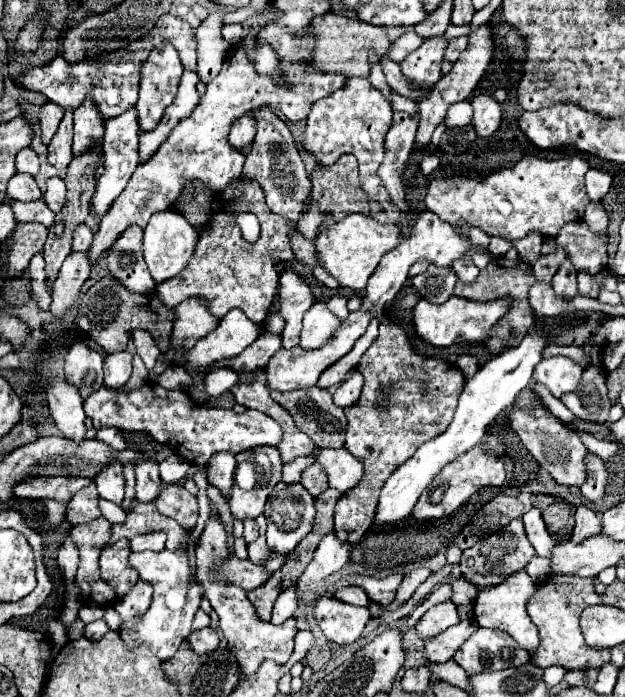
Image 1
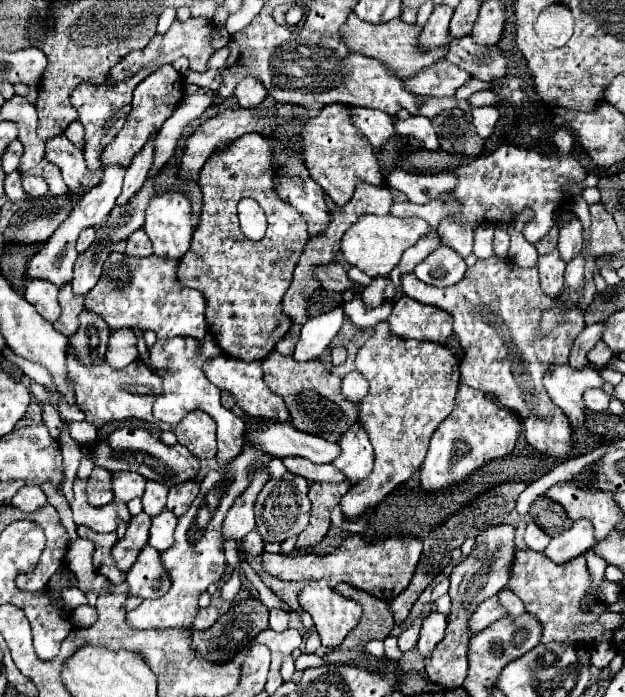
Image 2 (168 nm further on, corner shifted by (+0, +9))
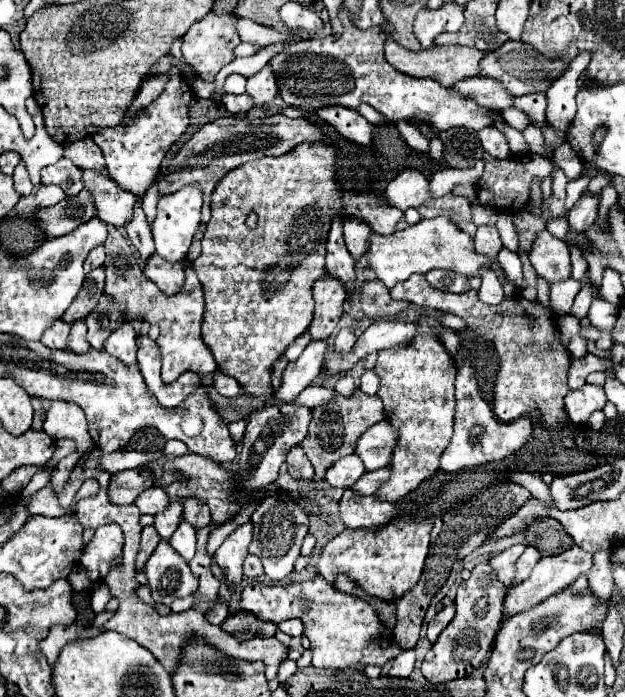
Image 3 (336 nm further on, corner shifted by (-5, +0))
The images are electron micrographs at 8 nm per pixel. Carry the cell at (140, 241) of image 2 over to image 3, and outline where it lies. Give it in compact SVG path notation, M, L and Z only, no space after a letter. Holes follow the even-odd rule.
M153 254L149 256L149 260L145 262L145 276L149 280L153 280L165 294L173 294L173 292L179 292L181 284L183 284L183 268L181 268L183 262L167 262L167 260L161 260L161 256Z

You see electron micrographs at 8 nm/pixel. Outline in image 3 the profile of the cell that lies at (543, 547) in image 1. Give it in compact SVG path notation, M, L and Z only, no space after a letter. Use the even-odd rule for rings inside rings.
M527 546L525 552L521 554L521 558L517 560L517 576L515 576L515 584L519 584L521 580L529 578L529 572L535 568L535 564L539 562L541 552L535 546Z

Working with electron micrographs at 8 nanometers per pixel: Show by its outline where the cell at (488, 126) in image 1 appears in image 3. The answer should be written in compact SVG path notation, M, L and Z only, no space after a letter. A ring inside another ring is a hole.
M495 126L481 128L479 140L481 140L485 152L489 152L491 156L495 156L495 158L507 158L509 156L509 144L507 144L505 136Z

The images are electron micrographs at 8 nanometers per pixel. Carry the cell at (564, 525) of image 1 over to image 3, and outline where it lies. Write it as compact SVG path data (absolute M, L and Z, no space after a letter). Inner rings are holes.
M537 518L527 530L527 538L531 538L529 544L537 546L543 556L553 556L575 544L563 526L553 518Z

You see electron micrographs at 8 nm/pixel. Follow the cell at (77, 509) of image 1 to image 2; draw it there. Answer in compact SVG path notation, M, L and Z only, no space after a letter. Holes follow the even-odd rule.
M94 467L90 479L88 479L88 503L94 507L108 505L114 495L112 495L112 473L102 467Z

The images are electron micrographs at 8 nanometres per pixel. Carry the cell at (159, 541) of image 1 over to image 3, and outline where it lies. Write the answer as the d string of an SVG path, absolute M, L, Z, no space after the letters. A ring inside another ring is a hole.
M181 520L179 528L173 532L173 536L167 542L179 556L183 556L187 562L191 562L191 558L195 554L195 528L191 524L187 524L185 520Z

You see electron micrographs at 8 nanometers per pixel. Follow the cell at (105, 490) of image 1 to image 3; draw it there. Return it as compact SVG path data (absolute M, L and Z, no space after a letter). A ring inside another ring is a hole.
M147 488L143 490L137 498L135 498L135 504L137 508L143 512L143 514L155 514L157 510L165 508L169 504L169 498L165 496L165 492L161 492L161 488Z

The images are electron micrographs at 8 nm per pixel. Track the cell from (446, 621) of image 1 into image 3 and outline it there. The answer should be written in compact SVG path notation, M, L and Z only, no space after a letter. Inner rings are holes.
M403 650L395 658L393 668L389 670L389 674L397 676L397 678L409 678L411 672L413 672L413 666L415 666L415 652L413 650Z

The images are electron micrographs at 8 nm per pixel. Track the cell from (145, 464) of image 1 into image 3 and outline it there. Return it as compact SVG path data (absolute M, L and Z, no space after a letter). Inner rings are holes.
M171 500L165 510L155 514L155 524L153 526L159 532L159 536L167 540L171 536L171 532L177 528L179 522L181 522L181 502Z

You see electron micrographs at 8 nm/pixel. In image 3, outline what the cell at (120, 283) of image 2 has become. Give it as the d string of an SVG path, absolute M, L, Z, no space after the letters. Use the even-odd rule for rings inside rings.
M109 226L109 236L105 240L105 250L107 250L107 280L105 280L105 294L111 298L113 306L117 306L127 322L139 320L139 322L149 322L159 326L160 335L157 345L162 360L161 378L167 382L173 382L181 372L193 370L197 374L211 374L217 370L217 362L213 358L213 352L207 348L207 344L201 338L201 324L203 324L203 292L201 284L197 280L197 274L191 266L189 260L185 260L183 270L185 270L185 284L181 290L173 296L167 296L157 288L155 282L147 280L143 274L141 266L137 264L133 250L127 242L127 238L119 232L119 228Z

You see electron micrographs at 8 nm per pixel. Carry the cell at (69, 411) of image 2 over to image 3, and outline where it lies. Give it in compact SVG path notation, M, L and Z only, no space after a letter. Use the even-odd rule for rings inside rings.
M53 400L51 408L47 412L43 430L53 440L61 440L61 438L75 440L77 450L81 454L87 454L95 448L95 442L91 440L91 436L87 432L87 418L85 418L83 410L73 402Z

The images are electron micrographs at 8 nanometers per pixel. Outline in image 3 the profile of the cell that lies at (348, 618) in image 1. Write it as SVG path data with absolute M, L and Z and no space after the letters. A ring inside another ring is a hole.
M315 576L309 582L293 586L249 584L243 590L239 610L251 612L271 622L301 618L305 624L305 636L311 640L311 652L313 652L311 664L315 668L343 670L349 666L369 666L369 664L383 666L389 658L395 658L401 652L401 648L395 642L387 646L381 622L375 610L365 600L335 590L321 576Z

